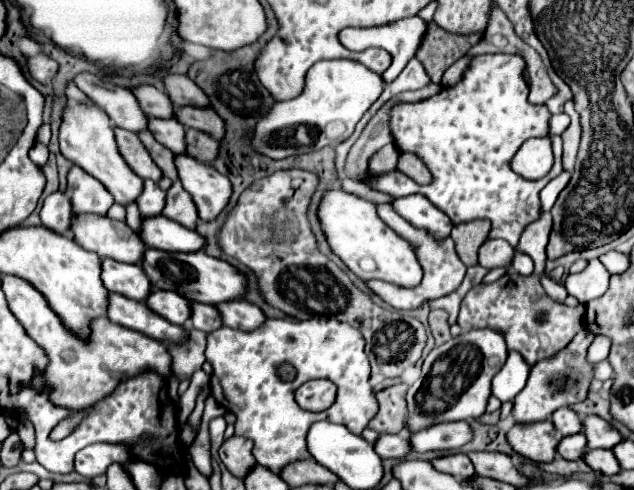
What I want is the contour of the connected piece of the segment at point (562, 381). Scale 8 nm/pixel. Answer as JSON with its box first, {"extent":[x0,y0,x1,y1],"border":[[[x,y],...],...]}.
{"extent":[514,328,594,422],"border":[[[584,328],[574,336],[574,340],[568,344],[568,348],[564,348],[562,352],[558,352],[556,356],[552,356],[548,360],[540,360],[532,366],[526,386],[514,398],[514,420],[516,422],[548,420],[556,408],[572,406],[576,402],[586,400],[590,382],[594,378],[594,366],[586,360],[586,350],[592,340],[594,340],[594,334]]]}

